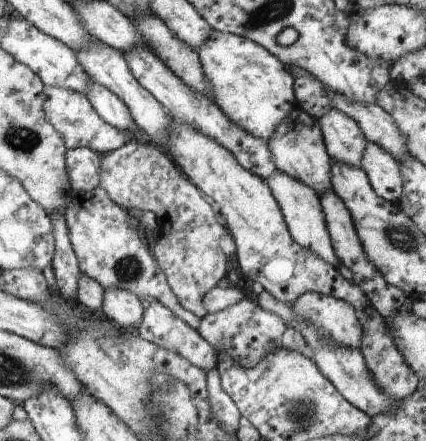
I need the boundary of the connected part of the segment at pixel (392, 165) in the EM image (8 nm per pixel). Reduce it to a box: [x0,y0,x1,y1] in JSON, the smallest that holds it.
[360,142,403,205]

